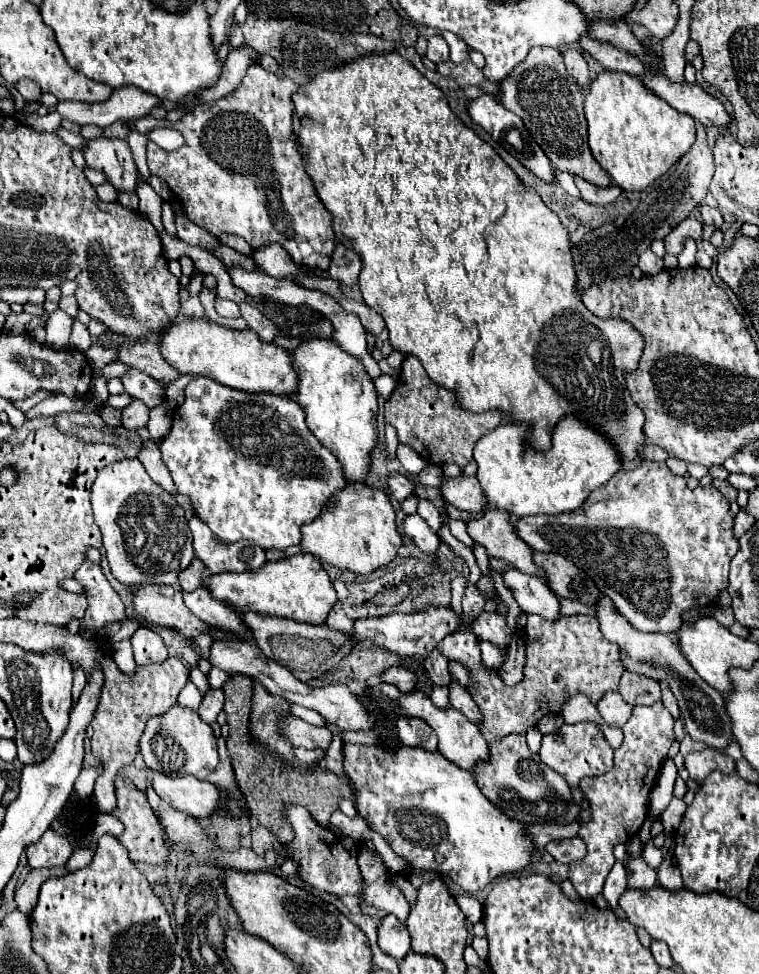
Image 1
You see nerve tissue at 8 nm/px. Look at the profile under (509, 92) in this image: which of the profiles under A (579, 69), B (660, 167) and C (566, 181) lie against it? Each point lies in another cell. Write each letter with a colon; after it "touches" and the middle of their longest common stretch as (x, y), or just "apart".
A: touches (571, 74)
B: touches (588, 145)
C: touches (564, 171)

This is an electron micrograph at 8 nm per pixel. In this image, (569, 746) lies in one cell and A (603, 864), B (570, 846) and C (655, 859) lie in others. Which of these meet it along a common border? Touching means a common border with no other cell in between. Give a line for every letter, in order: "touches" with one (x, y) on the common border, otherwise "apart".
A: touches (601, 774)
B: apart
C: apart

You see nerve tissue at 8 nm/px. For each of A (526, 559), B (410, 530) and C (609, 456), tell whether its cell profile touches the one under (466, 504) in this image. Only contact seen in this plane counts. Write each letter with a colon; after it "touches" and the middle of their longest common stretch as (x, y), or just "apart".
A: touches (482, 511)
B: apart
C: touches (482, 490)

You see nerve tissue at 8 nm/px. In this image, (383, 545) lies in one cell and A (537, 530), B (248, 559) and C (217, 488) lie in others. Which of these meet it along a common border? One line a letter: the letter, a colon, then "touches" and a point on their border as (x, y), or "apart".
A: apart
B: apart
C: touches (320, 512)

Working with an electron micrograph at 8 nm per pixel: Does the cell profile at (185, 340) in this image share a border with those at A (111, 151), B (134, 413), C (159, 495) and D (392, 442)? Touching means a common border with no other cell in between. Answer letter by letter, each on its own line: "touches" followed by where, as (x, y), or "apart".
A: apart
B: apart
C: apart
D: apart

